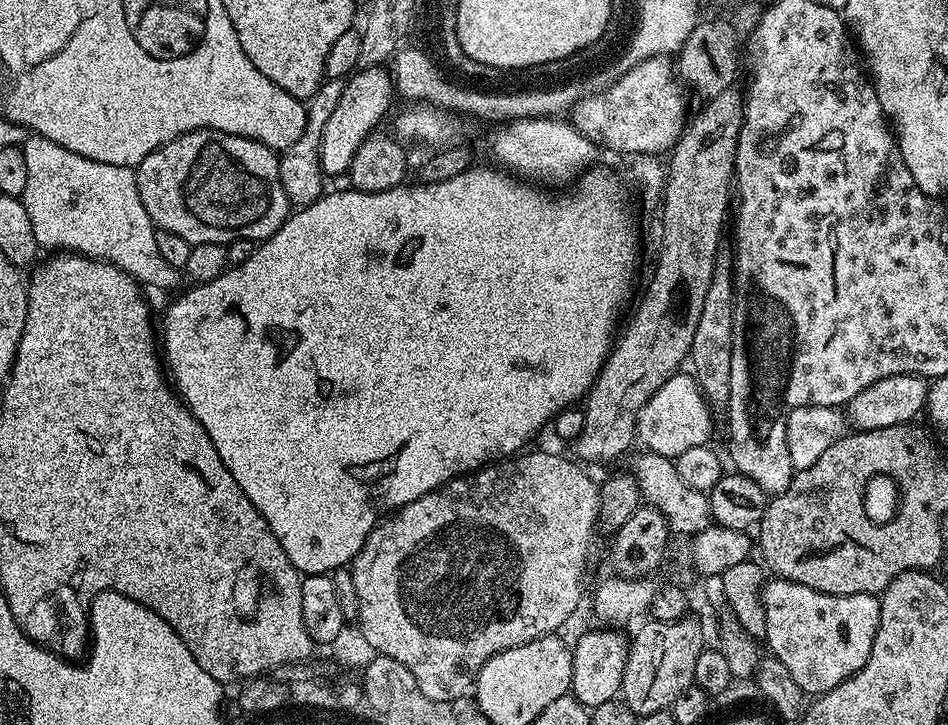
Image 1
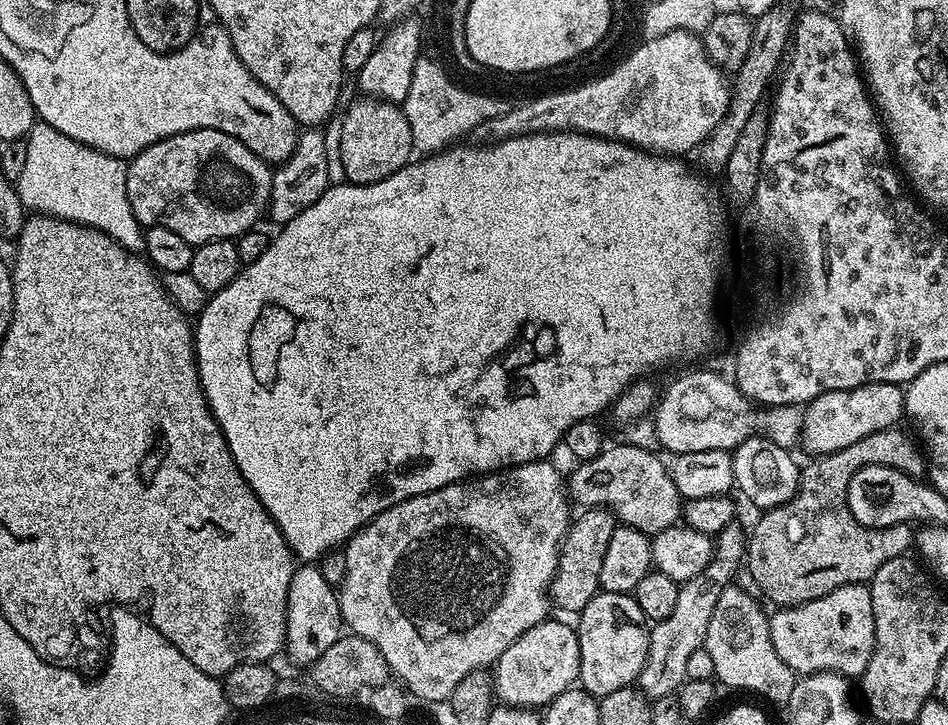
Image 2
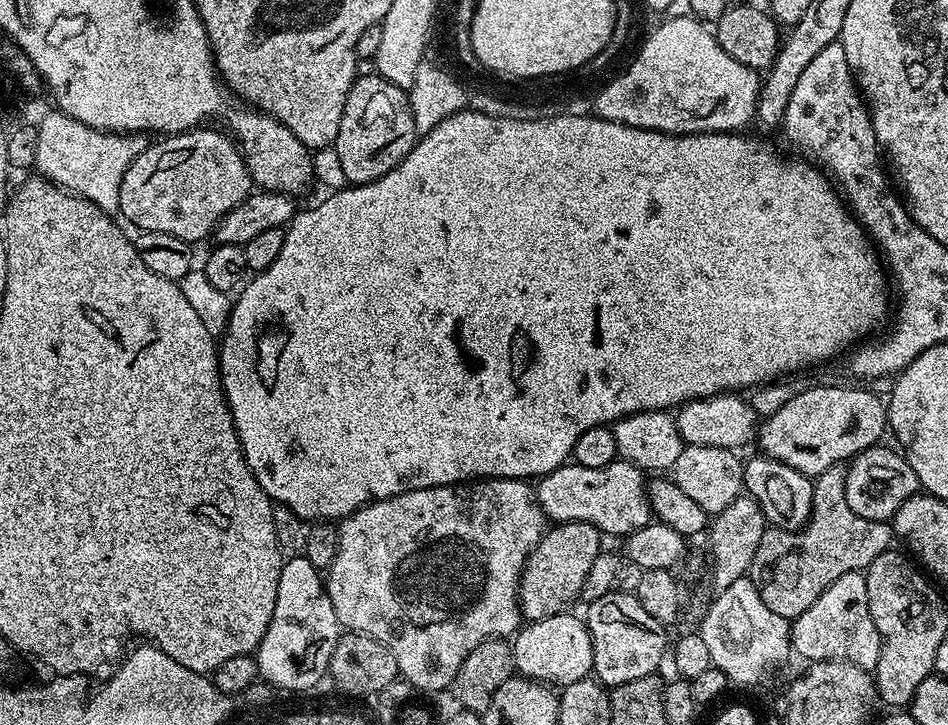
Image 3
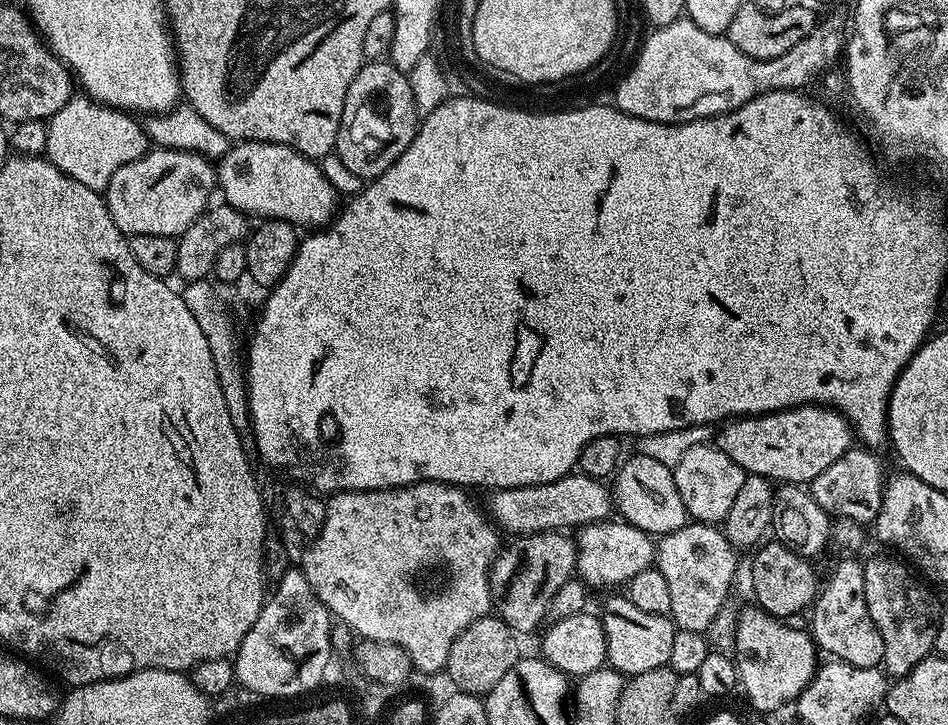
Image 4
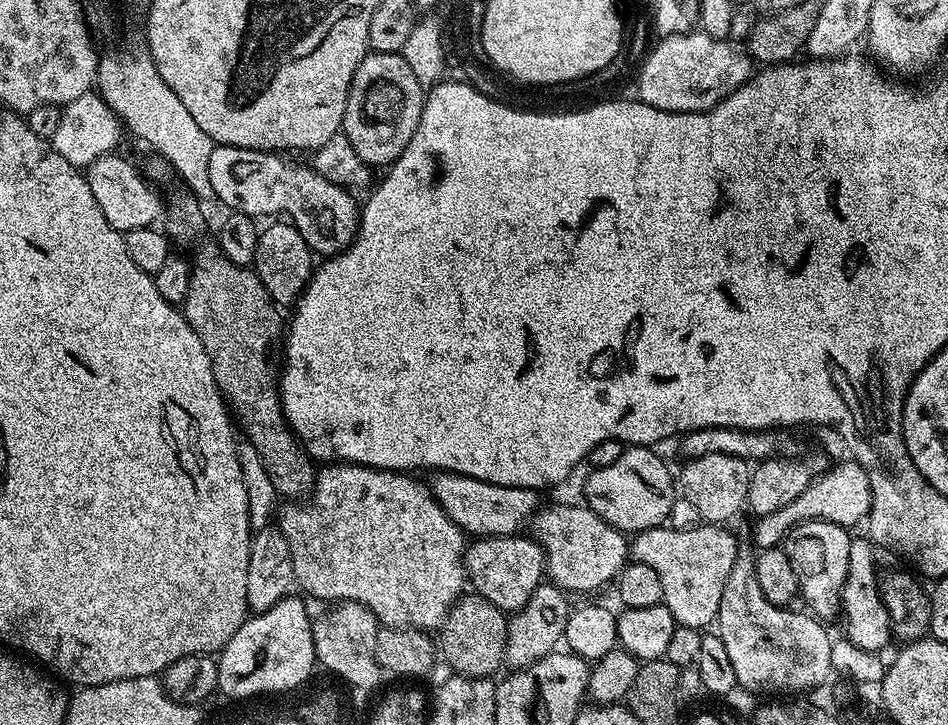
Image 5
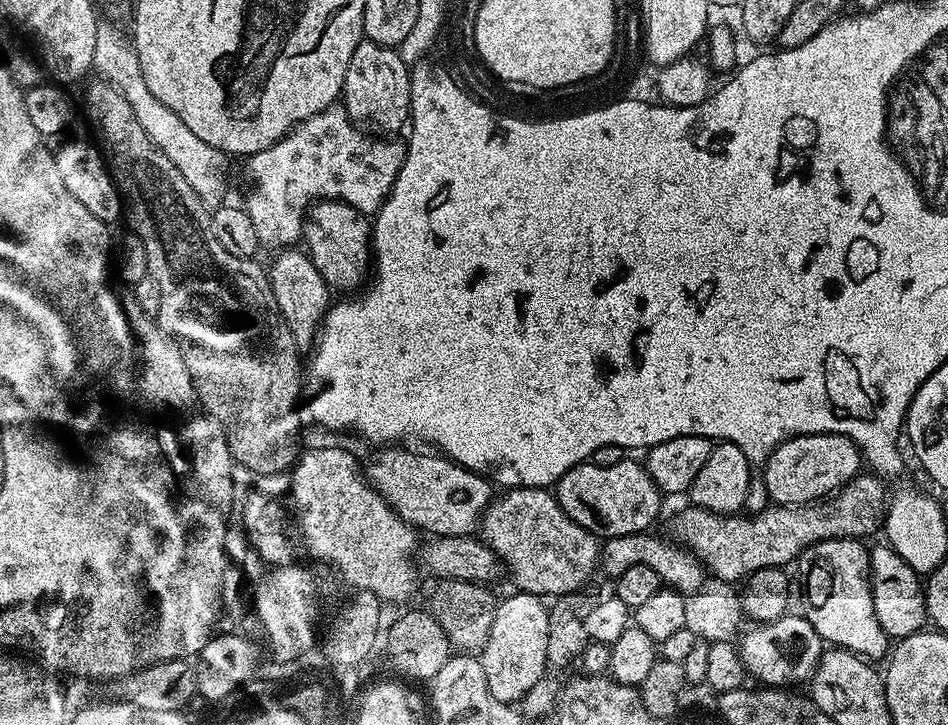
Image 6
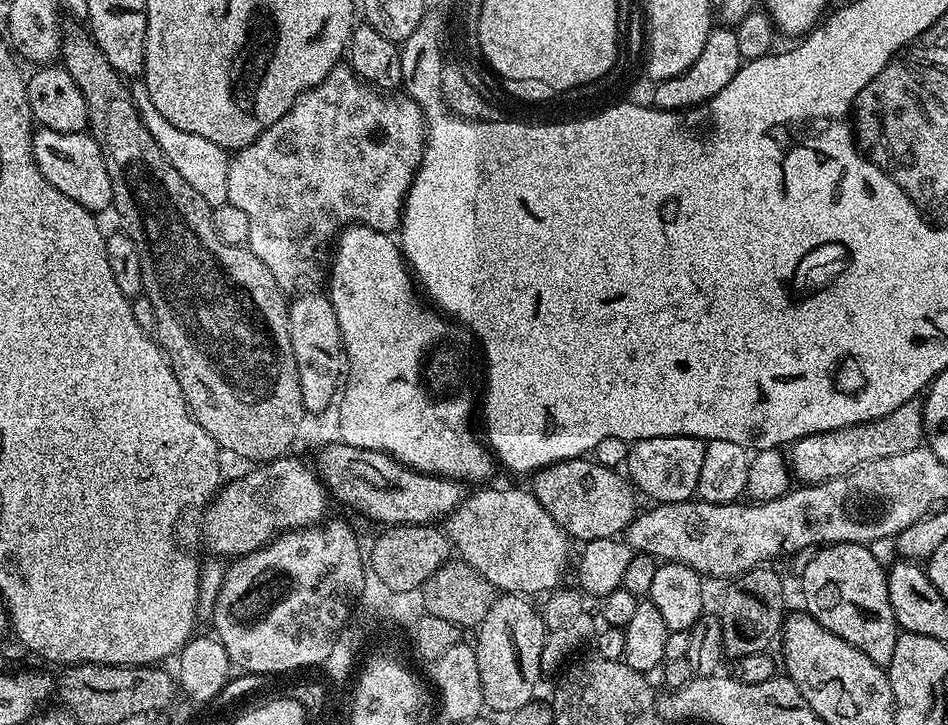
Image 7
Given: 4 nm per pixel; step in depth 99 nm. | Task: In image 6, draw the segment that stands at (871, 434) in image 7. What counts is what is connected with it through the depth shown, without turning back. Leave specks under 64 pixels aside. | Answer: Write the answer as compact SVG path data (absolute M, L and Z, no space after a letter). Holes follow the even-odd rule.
M836 432L795 436L782 442L767 460L764 467L767 492L778 506L799 507L815 503L839 491L859 475L863 462L863 455L855 442Z

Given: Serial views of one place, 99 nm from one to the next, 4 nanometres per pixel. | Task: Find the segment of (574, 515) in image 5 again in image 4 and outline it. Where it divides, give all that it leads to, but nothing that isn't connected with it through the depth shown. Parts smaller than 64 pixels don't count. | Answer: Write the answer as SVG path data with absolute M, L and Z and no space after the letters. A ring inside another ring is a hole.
M609 518L598 524L585 524L575 533L574 541L576 572L579 579L593 589L600 588L603 584L627 585L628 580L634 578L634 574L653 567L656 559L653 537L620 518Z

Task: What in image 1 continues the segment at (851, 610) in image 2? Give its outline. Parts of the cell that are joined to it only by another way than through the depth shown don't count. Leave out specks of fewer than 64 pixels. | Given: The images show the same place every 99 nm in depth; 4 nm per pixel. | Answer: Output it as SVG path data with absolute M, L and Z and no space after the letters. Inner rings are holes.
M772 578L763 585L767 650L790 670L798 686L805 694L823 694L837 688L843 680L849 680L870 658L874 646L874 634L880 625L880 602L870 594L846 594L835 596L814 590L810 586L795 584L789 580Z

